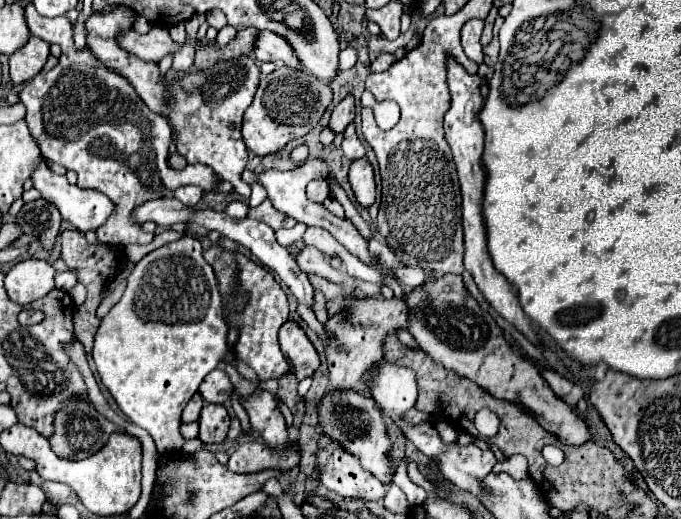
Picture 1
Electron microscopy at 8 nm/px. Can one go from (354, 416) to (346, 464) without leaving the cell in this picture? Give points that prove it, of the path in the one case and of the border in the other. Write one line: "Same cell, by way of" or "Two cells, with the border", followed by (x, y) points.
Two cells, with the border (328, 442), (336, 443), (339, 447), (343, 448), (343, 451), (353, 455), (355, 459), (359, 460), (362, 468), (377, 477), (387, 489)

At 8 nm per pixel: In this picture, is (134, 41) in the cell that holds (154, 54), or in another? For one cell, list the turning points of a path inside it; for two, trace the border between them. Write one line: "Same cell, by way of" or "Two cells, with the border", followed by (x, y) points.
Same cell, by way of (144, 52)

